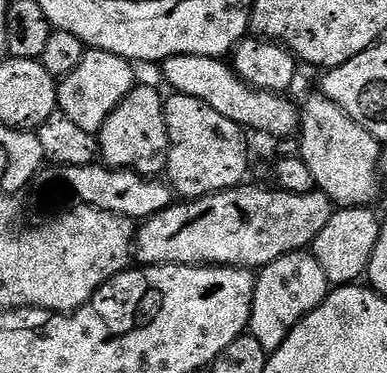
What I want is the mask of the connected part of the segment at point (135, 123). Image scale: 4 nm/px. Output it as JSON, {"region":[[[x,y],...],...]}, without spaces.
{"region":[[[134,84],[123,103],[111,111],[107,123],[103,123],[96,138],[100,160],[109,168],[123,169],[150,179],[164,174],[165,159],[169,156],[169,136],[162,94],[157,94],[149,85]]]}

